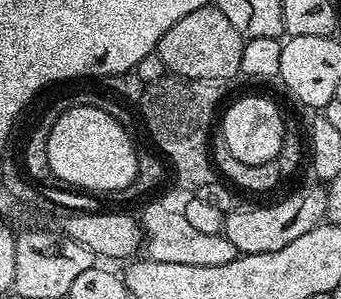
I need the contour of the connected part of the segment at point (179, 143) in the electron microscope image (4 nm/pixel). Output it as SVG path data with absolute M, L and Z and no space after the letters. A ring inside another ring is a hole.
M167 74L158 81L147 83L142 100L136 104L137 110L142 111L147 134L154 139L155 146L159 148L157 151L165 157L169 167L174 167L174 176L182 188L197 190L200 186L215 183L210 127L213 124L215 127L216 113L227 99L226 88L228 84L225 80L189 80Z

